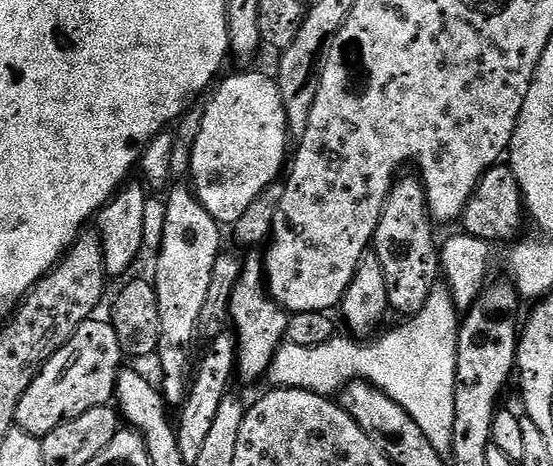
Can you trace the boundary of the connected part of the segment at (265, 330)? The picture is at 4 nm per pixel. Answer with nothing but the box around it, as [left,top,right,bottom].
[229,253,290,379]

